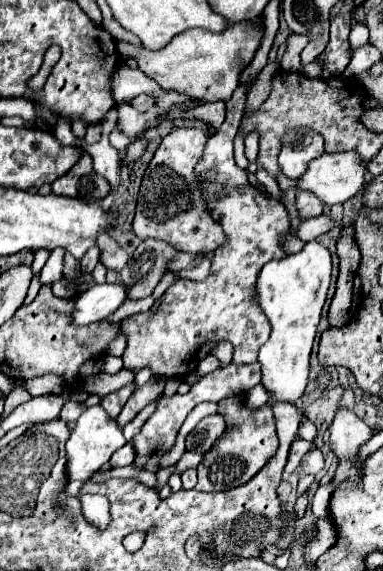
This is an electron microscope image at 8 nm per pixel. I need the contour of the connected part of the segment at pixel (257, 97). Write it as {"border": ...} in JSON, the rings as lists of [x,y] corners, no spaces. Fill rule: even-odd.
{"border":[[[268,62],[262,70],[262,74],[258,76],[256,84],[252,86],[252,90],[248,92],[248,106],[246,106],[246,112],[252,112],[252,110],[258,110],[260,104],[268,98],[268,92],[270,92],[270,78],[272,74],[280,68],[278,62]]]}

